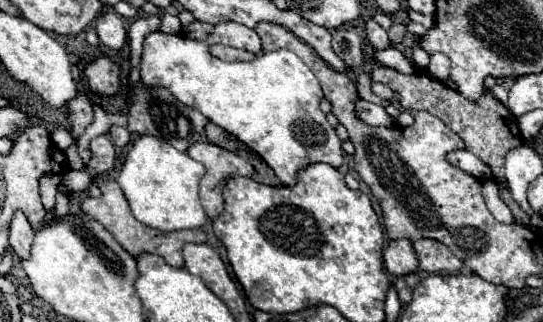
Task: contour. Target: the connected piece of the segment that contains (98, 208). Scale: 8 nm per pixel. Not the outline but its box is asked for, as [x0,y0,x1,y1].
[82,180,206,268]

